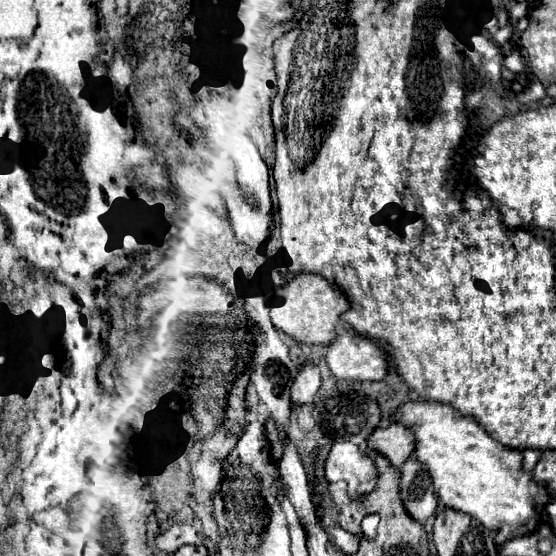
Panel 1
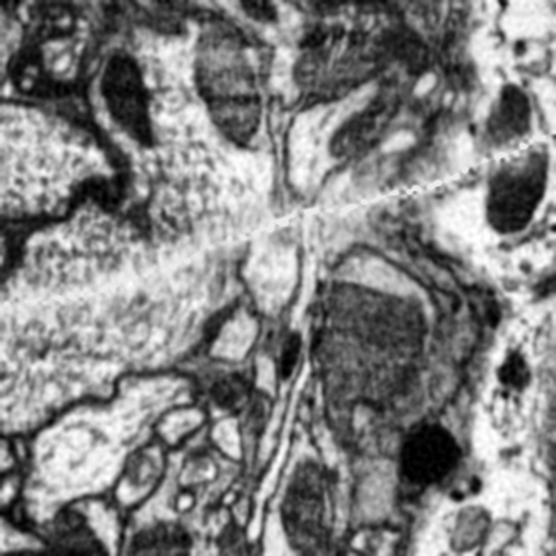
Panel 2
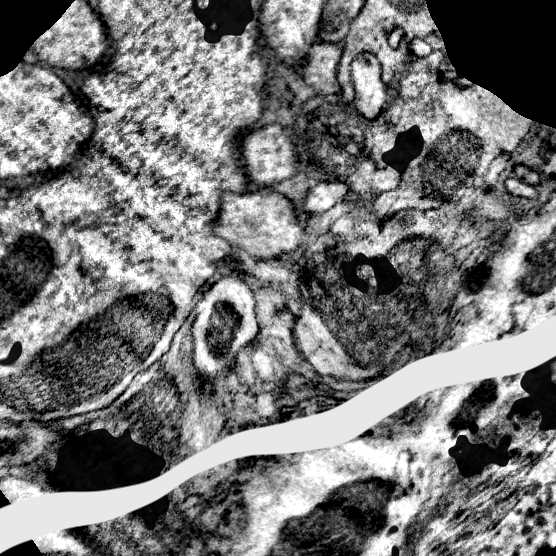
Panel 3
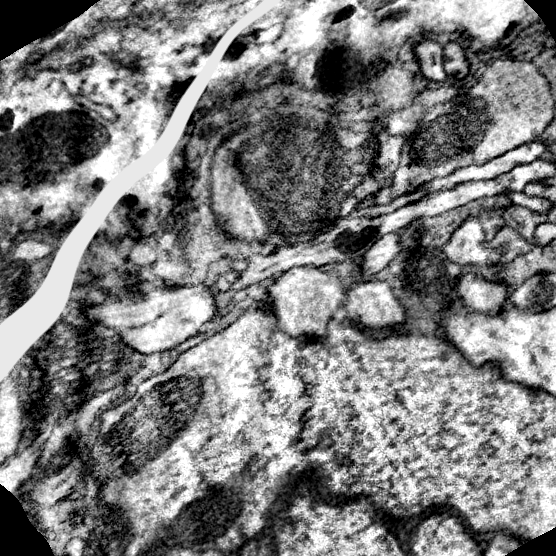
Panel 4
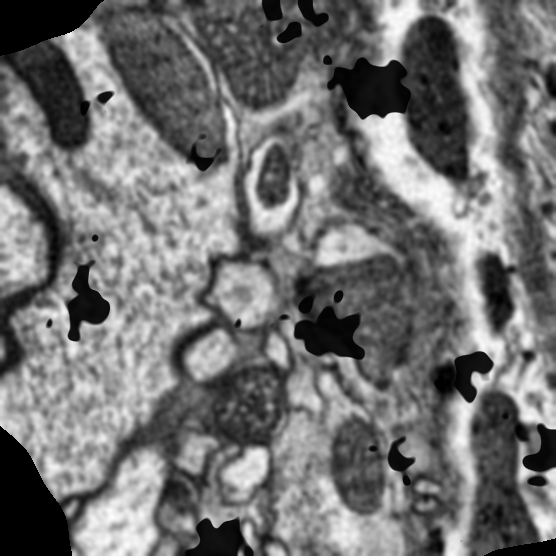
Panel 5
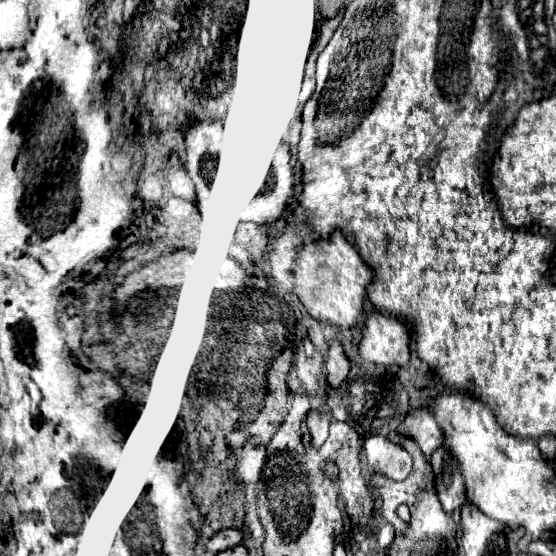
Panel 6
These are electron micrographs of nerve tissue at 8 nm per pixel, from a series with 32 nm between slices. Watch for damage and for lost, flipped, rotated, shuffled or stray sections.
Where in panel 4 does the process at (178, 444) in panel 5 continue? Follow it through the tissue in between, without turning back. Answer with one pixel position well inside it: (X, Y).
(479, 294)

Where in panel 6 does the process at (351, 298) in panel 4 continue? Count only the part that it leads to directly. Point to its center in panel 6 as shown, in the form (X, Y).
(382, 341)

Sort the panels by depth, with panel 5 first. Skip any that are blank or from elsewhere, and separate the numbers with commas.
5, 3, 6, 1, 4, 2

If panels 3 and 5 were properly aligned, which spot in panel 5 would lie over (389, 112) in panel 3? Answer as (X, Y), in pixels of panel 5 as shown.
(280, 466)

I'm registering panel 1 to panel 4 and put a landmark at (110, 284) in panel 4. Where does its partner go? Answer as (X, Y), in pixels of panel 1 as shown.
(182, 120)

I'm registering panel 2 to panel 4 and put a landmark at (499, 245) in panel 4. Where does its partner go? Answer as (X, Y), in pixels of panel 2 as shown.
(204, 459)

